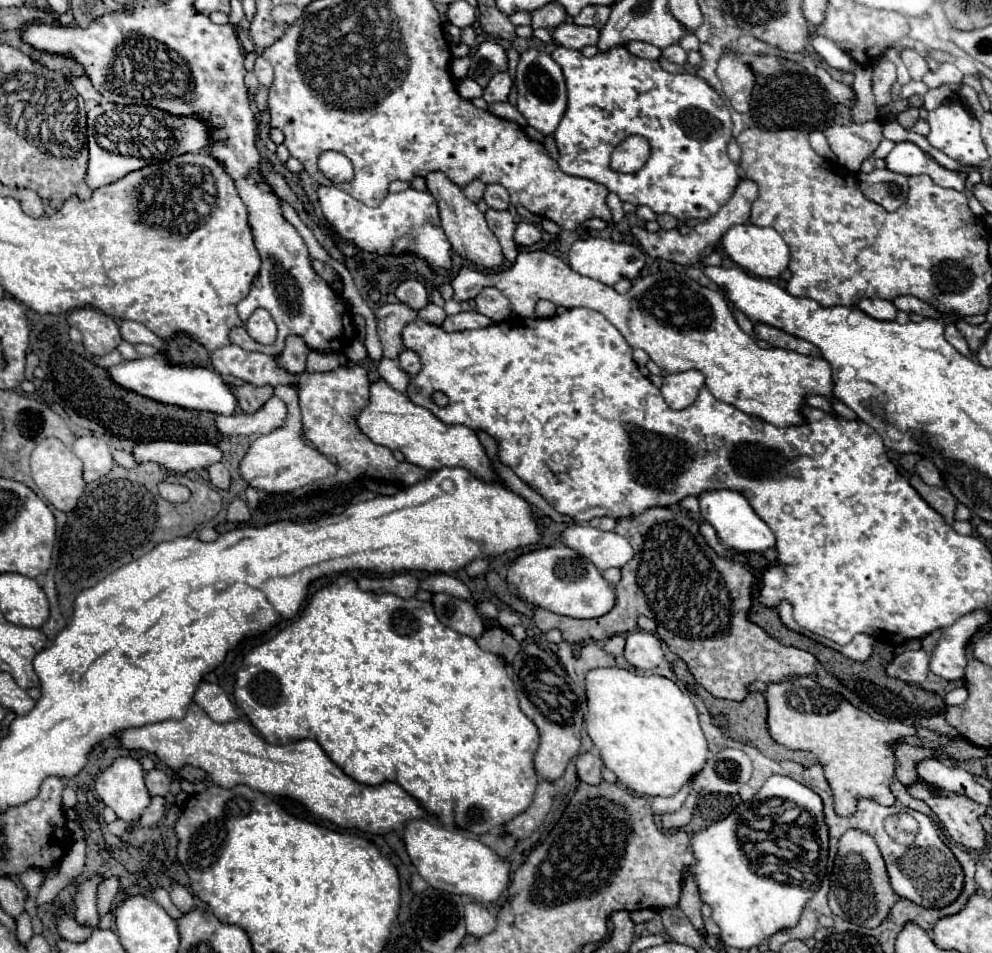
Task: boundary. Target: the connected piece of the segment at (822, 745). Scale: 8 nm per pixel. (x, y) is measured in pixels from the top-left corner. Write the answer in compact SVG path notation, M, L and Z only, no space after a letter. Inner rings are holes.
M809 676L769 684L765 698L769 706L767 722L771 738L793 750L809 750L819 758L839 816L851 816L861 798L873 798L883 806L893 806L897 802L889 790L895 778L895 746L905 736L915 734L913 726L875 720L857 706L851 706L841 694L819 686Z

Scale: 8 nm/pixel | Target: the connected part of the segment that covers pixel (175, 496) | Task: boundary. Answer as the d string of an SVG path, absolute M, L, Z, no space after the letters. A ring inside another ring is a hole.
M159 482L157 484L161 498L167 502L187 502L189 500L189 488L181 484L171 484L171 482Z

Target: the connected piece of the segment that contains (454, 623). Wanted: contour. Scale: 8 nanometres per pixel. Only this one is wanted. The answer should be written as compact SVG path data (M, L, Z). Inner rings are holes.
M435 594L433 600L431 600L433 608L435 608L435 614L437 618L457 630L459 634L465 634L465 636L471 636L471 638L481 638L483 636L483 630L485 630L485 624L483 620L477 616L475 608L465 602L465 600L459 600L459 598L453 598L449 594Z

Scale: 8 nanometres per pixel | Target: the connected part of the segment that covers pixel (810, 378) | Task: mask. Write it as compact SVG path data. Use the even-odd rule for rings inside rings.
M521 252L513 268L501 274L483 274L463 266L451 286L457 302L475 298L485 286L495 286L511 300L511 308L523 318L535 316L533 308L541 298L557 306L597 310L623 334L631 348L645 350L661 370L675 374L699 370L707 376L707 388L717 400L733 404L773 426L805 424L801 406L807 396L819 394L829 402L837 402L831 364L825 358L803 356L783 348L759 348L755 338L745 334L735 322L725 296L719 290L697 284L685 272L669 270L651 274L635 280L627 294L617 294L611 286L579 276L553 254Z

